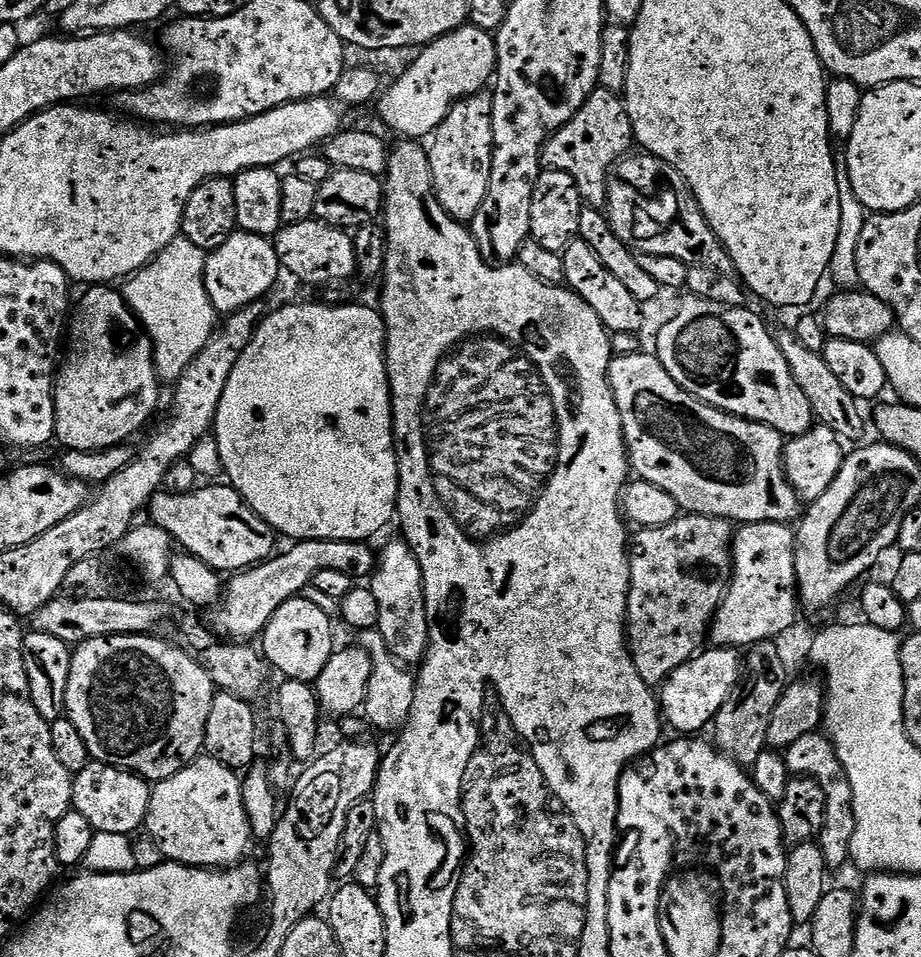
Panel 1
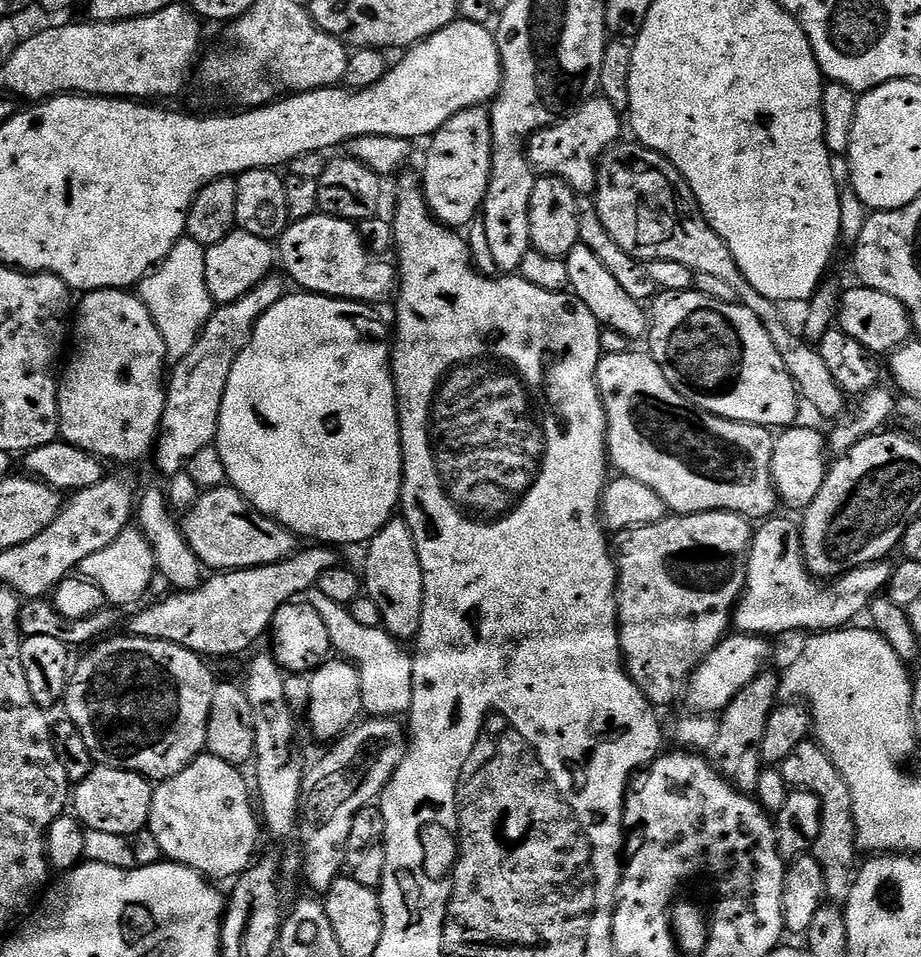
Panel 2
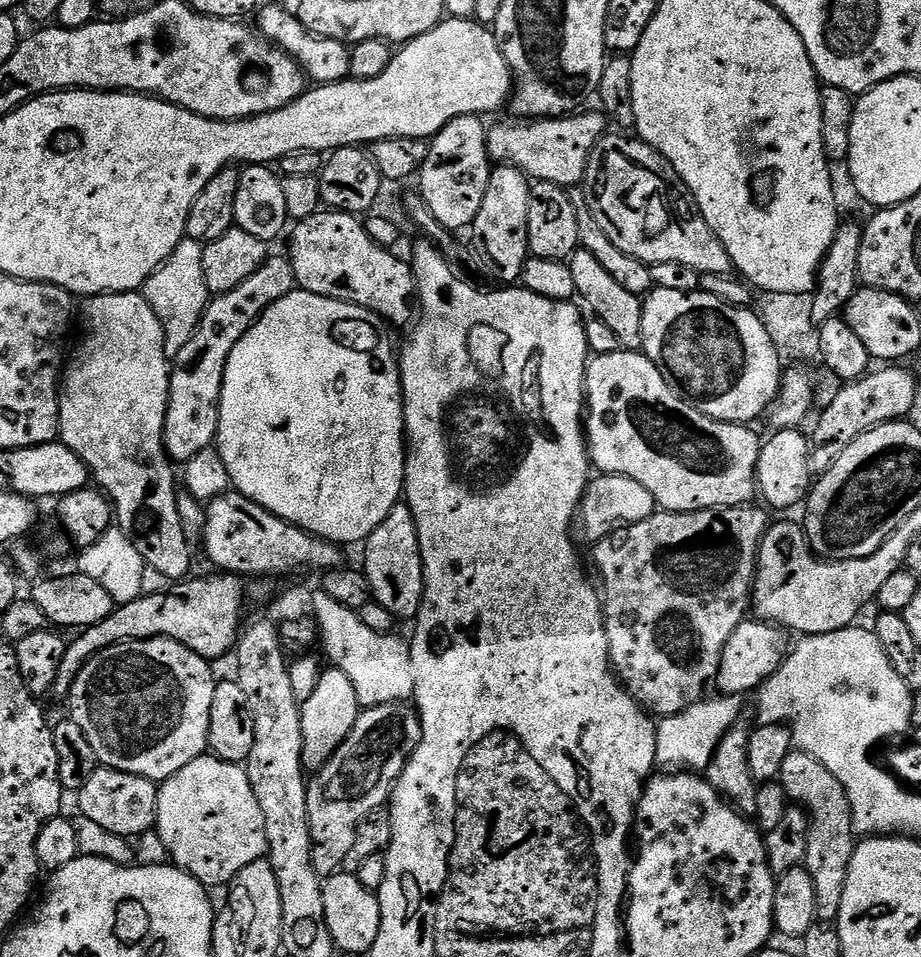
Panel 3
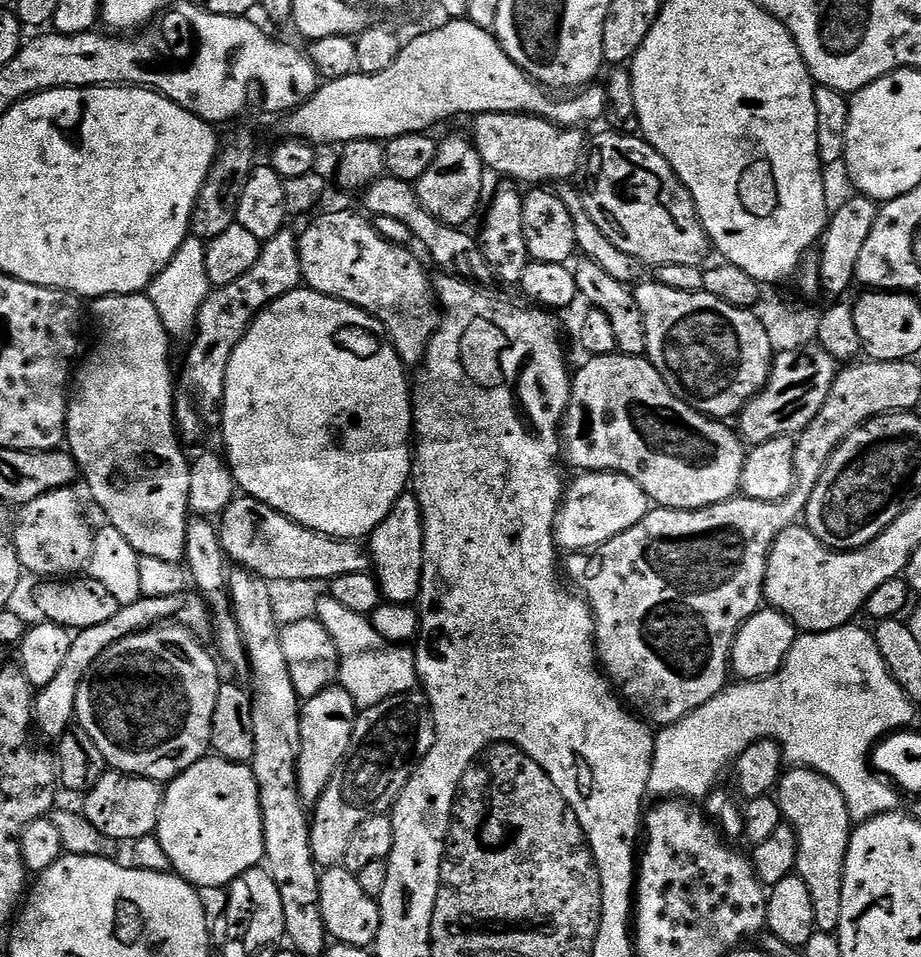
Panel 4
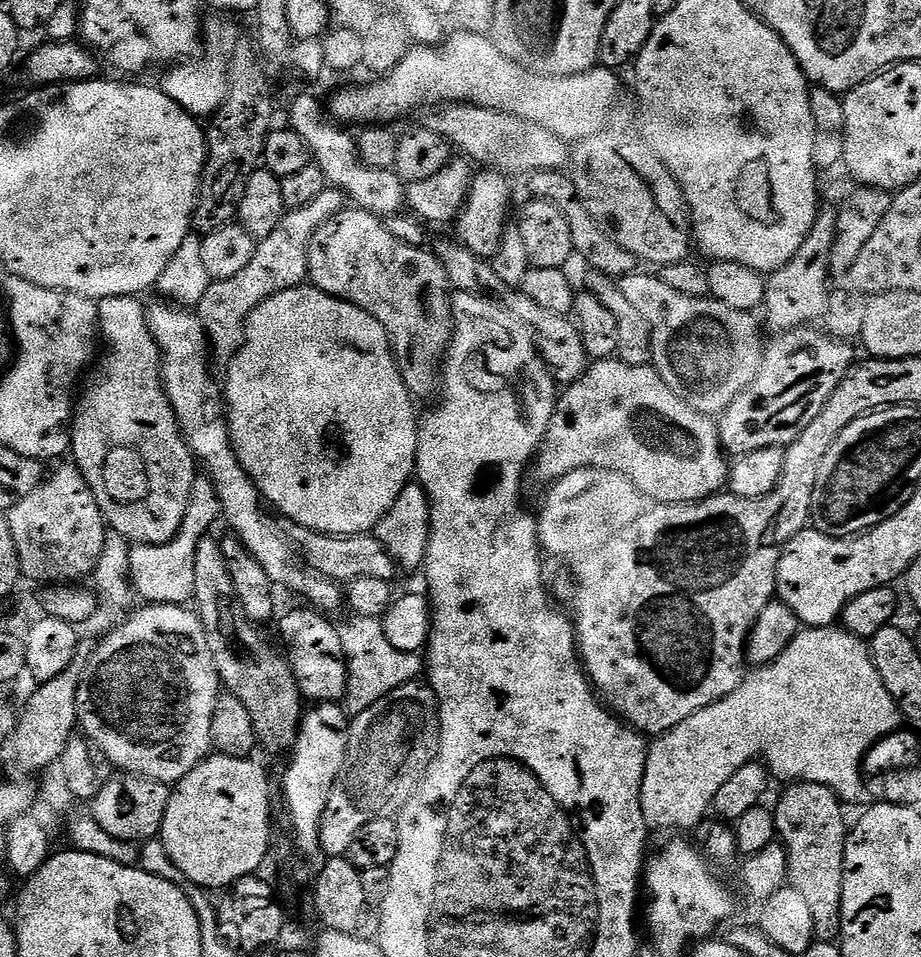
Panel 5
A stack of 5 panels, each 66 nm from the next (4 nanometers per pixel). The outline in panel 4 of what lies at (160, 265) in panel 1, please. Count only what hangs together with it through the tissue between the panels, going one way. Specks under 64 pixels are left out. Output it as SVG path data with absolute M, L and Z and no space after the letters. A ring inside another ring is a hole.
M189 235L184 244L170 258L170 262L152 279L146 289L150 302L154 302L154 310L158 310L158 318L162 318L162 326L169 337L193 335L198 318L198 310L202 310L202 302L206 302L210 291L206 274L206 244L194 235Z

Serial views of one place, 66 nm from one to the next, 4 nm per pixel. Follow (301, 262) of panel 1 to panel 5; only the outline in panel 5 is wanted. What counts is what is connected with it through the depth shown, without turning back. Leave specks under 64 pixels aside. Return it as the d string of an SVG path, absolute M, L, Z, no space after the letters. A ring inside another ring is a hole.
M345 207L310 238L308 280L311 287L350 302L378 318L392 344L402 382L413 398L437 391L442 361L454 335L452 297L446 270L435 251L398 242L381 217Z

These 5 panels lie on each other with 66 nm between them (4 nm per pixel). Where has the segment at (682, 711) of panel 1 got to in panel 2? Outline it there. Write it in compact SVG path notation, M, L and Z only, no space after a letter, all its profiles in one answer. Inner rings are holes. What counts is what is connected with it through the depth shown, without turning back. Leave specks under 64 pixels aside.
M728 634L720 645L695 668L686 685L686 697L700 714L720 714L724 707L739 694L756 675L769 667L772 648L763 636Z

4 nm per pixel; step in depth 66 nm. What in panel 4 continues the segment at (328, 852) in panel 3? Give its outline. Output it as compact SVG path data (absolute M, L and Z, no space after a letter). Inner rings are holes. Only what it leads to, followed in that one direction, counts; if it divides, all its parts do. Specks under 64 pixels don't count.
M413 690L402 696L391 696L386 702L378 702L378 706L365 708L357 715L344 763L340 771L330 778L326 790L316 800L310 812L310 850L321 869L343 865L346 849L350 847L350 838L354 838L354 830L362 826L366 818L391 813L392 805L416 771L417 763L424 759L435 741L436 727L432 721L432 709L429 708L428 698L423 691Z

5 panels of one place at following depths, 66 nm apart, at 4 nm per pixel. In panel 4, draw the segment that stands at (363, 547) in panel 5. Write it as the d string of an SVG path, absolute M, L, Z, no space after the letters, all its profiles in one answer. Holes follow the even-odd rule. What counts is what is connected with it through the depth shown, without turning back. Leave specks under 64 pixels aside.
M237 495L230 506L222 513L222 521L219 525L220 541L224 547L224 555L233 565L247 568L255 572L262 579L272 581L276 579L324 579L333 580L342 578L342 574L362 574L373 567L372 558L367 547L363 548L360 540L335 540L333 536L327 536L321 532L310 530L290 518L286 518L280 512L276 512L270 506L259 504L253 496Z

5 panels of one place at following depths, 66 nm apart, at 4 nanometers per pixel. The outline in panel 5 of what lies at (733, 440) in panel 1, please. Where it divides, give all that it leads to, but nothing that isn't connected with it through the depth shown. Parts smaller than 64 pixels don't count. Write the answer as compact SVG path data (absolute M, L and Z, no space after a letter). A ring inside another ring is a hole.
M609 358L589 363L583 376L579 376L573 384L567 385L559 393L556 409L550 418L550 426L546 430L535 460L530 465L530 476L531 479L533 476L538 483L544 484L543 486L551 486L566 474L570 474L579 468L605 468L611 472L622 474L626 478L630 478L630 482L634 482L634 486L640 491L641 496L656 504L689 504L695 500L705 500L707 496L717 495L727 485L730 460L720 444L720 430L717 421L709 413L699 412L697 408L690 406L682 398L678 398L678 394L674 394L674 390L670 390L670 386L666 386L666 382L662 382L662 378L656 373L655 368L630 366L623 364L618 358Z

